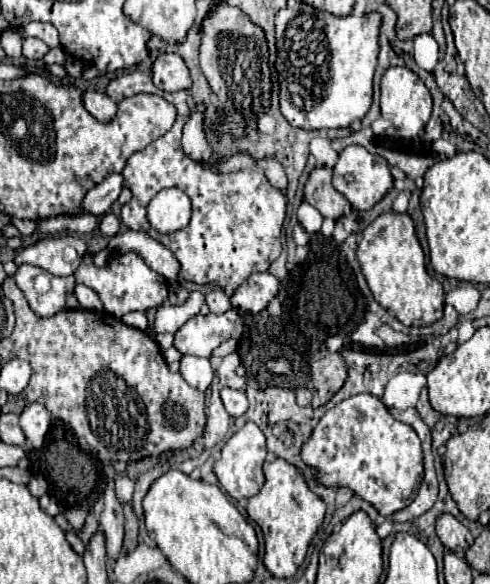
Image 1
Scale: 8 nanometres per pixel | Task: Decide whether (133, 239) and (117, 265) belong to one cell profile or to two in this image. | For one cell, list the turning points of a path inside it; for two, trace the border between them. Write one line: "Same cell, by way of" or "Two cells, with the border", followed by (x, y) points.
Two cells, with the border (110, 254), (126, 252), (138, 254), (152, 270), (162, 274), (170, 286)

